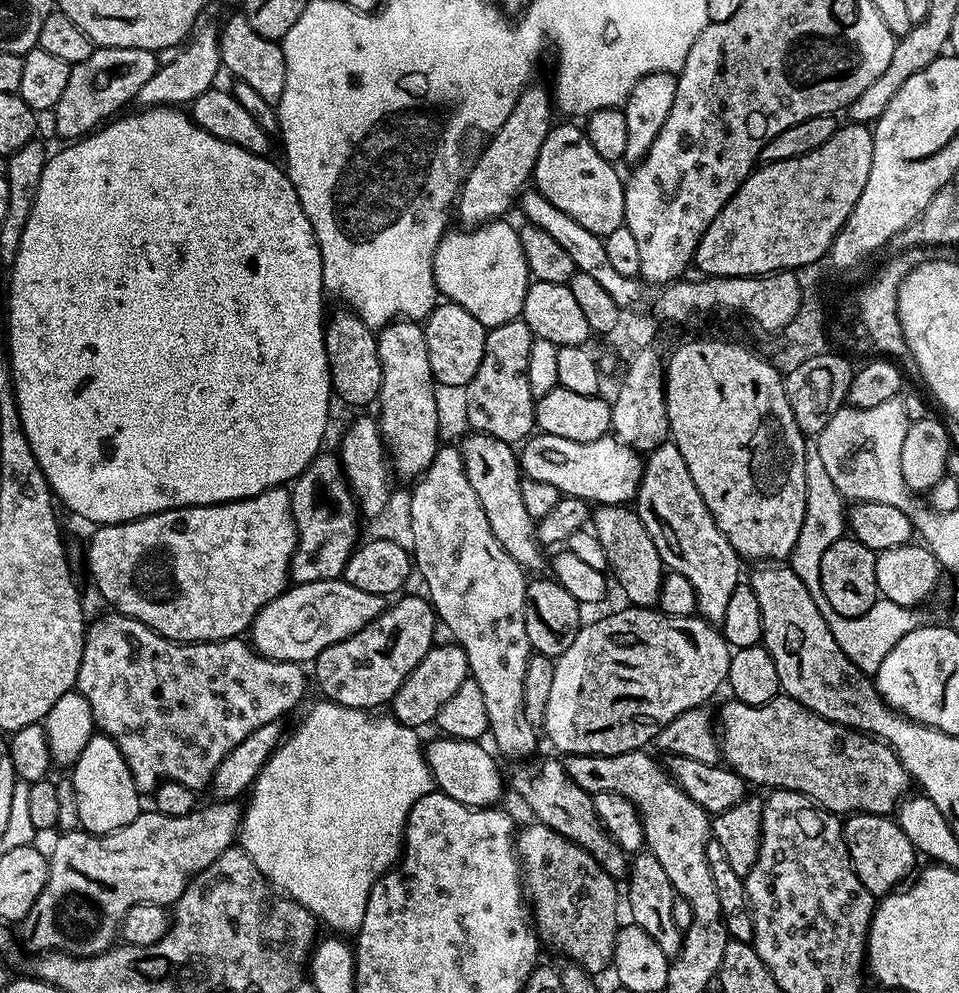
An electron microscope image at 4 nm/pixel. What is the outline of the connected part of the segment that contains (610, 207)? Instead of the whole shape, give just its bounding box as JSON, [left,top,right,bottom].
[534,124,624,238]

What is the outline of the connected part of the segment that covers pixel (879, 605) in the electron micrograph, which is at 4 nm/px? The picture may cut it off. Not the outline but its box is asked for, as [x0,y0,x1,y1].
[788,440,923,676]

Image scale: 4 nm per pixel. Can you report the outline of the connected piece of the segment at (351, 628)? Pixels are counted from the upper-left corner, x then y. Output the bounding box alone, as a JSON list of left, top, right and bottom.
[250,578,385,665]

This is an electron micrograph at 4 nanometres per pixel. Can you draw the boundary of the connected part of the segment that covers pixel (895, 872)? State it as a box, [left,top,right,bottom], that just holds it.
[843,812,918,898]

